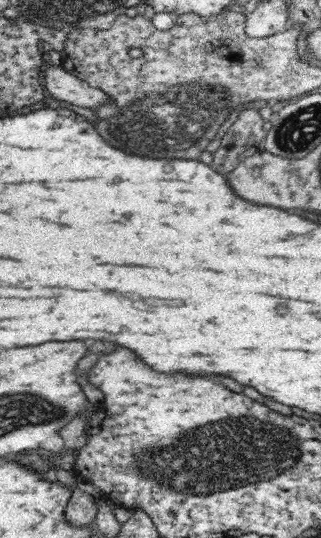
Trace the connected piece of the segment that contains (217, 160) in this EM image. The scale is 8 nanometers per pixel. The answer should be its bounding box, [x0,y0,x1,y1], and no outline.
[209,108,267,175]

